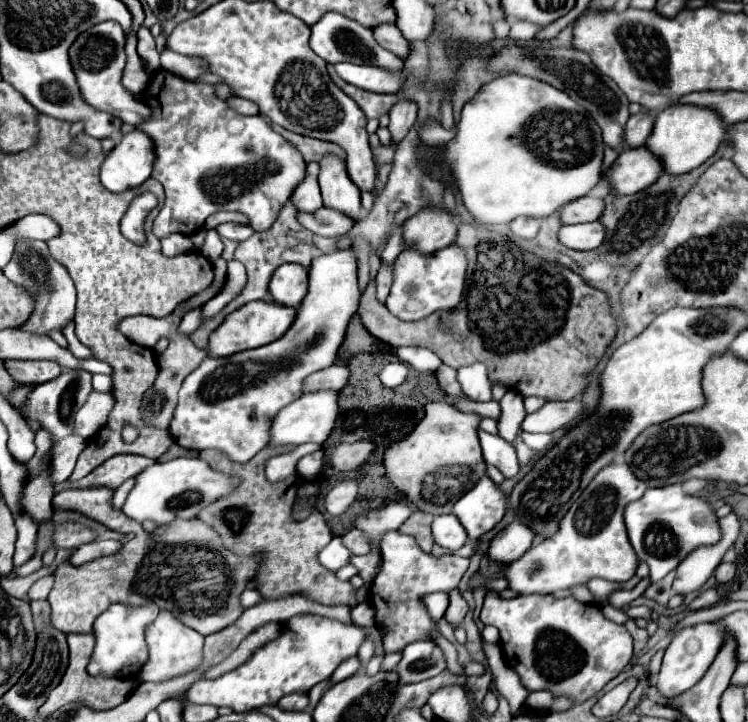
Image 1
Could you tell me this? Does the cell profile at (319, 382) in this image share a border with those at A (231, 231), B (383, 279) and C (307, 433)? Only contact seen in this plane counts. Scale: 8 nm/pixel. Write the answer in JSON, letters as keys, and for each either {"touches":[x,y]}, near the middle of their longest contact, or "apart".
{"A":"apart","B":"apart","C":{"touches":[321,389]}}

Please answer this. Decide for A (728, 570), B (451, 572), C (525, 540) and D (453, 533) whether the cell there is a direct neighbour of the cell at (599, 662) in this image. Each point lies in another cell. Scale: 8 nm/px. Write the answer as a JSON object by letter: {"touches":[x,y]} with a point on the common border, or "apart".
{"A":"apart","B":"apart","C":"apart","D":"apart"}

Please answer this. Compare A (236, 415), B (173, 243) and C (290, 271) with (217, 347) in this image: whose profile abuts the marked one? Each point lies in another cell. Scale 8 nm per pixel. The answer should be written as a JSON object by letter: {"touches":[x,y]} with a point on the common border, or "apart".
{"A":{"touches":[257,346]},"B":"apart","C":{"touches":[282,303]}}

